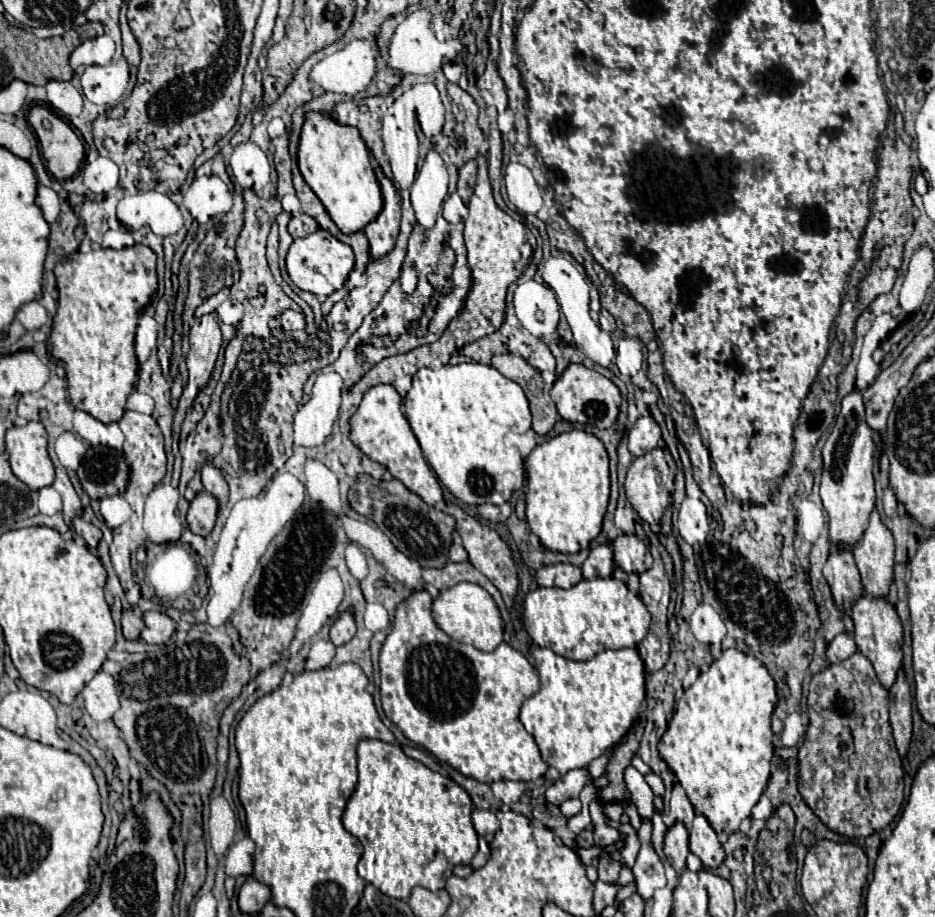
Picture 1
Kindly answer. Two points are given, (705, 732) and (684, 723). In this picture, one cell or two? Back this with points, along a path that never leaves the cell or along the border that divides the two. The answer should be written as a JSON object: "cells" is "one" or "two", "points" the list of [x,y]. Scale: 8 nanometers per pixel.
{"cells":"one","points":[[705,719]]}

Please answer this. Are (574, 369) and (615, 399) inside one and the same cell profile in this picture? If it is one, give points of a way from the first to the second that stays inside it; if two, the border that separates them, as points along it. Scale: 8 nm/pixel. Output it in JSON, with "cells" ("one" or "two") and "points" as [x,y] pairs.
{"cells":"one","points":[[584,380]]}

